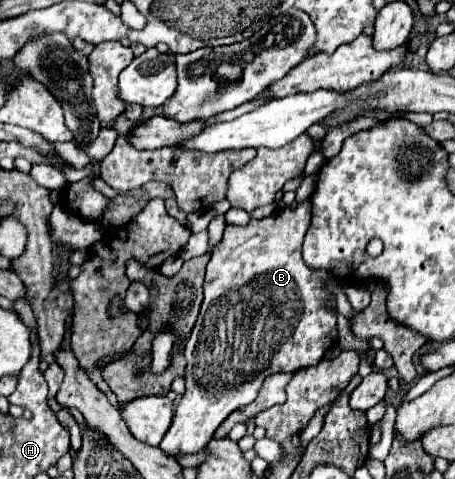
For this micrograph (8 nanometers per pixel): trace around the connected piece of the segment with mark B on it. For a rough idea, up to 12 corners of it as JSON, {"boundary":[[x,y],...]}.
{"boundary":[[311,203],[227,225],[163,453],[337,343]]}

